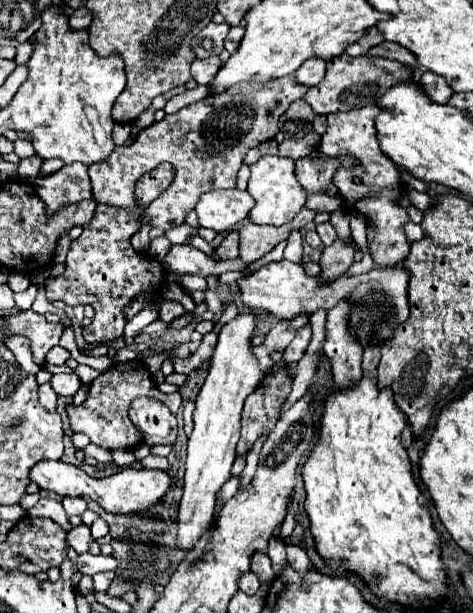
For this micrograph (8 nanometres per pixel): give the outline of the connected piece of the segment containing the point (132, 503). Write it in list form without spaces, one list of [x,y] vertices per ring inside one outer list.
[[[40,461],[40,463],[36,463],[30,471],[30,479],[40,489],[54,491],[62,497],[64,495],[88,497],[88,499],[96,501],[104,511],[114,513],[114,515],[144,511],[150,505],[154,505],[170,487],[170,477],[166,475],[166,471],[150,471],[150,469],[128,467],[120,473],[116,473],[116,475],[110,475],[110,477],[104,477],[104,479],[94,479],[94,477],[86,475],[86,471],[82,471],[80,467],[64,463],[64,461]]]

